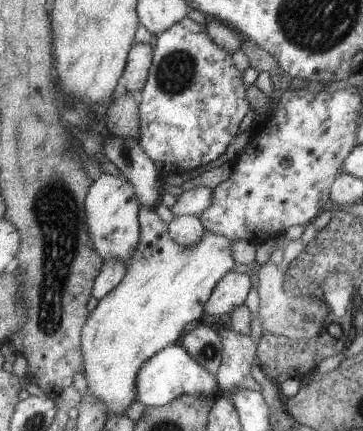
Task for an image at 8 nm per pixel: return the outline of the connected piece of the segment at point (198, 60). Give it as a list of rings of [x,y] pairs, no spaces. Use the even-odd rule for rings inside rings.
[[[186,16],[153,37],[151,64],[146,81],[136,96],[138,143],[160,176],[196,169],[222,155],[238,133],[238,123],[249,108],[242,73],[234,67],[232,53],[218,47],[203,25]]]

